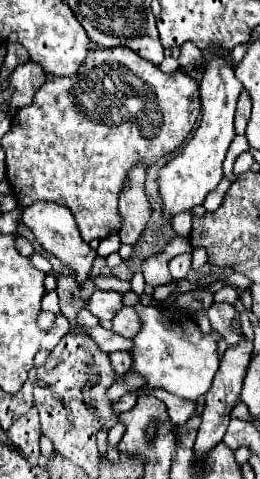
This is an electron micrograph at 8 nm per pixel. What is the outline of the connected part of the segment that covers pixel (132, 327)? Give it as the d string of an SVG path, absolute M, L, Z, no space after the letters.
M121 308L113 318L113 332L117 332L123 338L133 338L139 332L139 328L141 322L133 308Z

